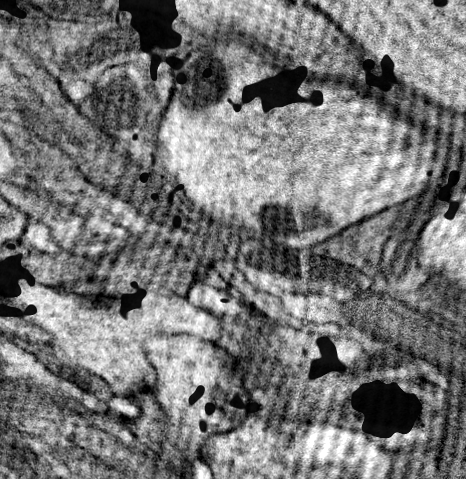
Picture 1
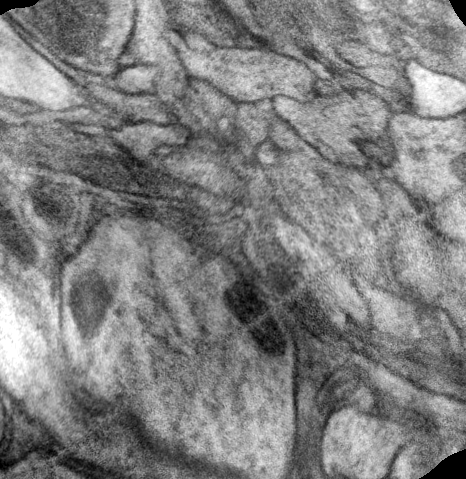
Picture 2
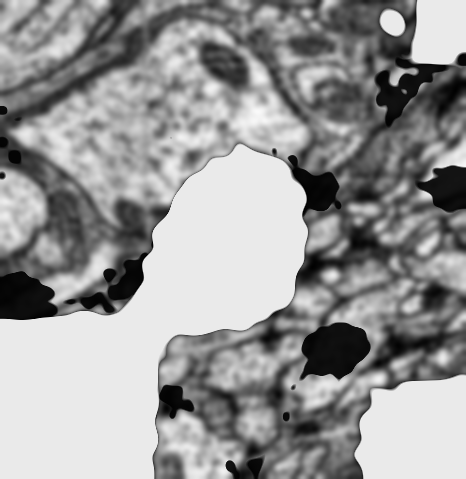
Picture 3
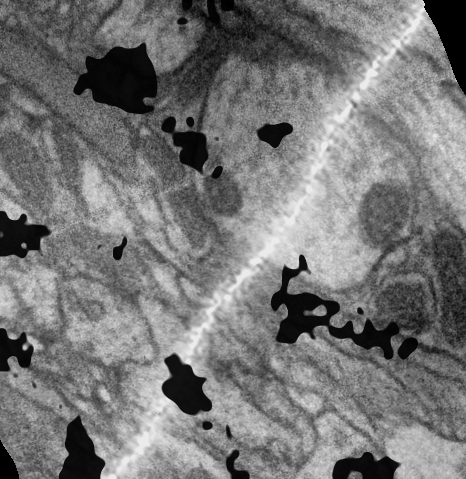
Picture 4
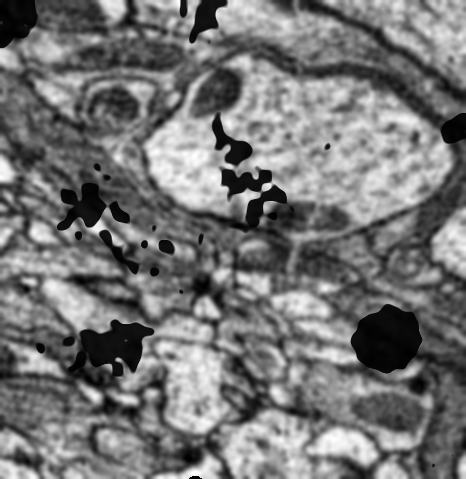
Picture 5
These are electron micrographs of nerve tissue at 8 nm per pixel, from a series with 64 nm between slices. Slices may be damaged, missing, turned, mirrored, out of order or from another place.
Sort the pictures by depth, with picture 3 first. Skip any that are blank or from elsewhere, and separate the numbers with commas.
3, 2, 5, 1, 4

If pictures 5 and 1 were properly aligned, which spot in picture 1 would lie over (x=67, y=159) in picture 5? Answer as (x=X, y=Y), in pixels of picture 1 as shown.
(x=87, y=156)

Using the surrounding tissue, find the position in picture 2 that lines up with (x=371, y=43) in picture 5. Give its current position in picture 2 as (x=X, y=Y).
(x=141, y=471)

